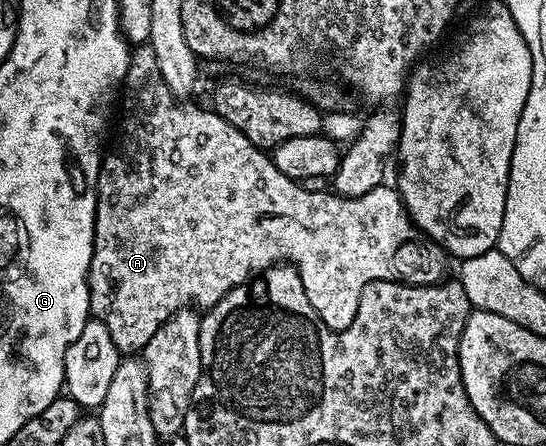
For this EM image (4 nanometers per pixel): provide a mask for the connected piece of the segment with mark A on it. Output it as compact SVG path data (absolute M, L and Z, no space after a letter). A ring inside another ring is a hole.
M138 46L131 51L130 65L124 85L124 95L120 100L122 121L118 124L118 141L114 149L105 153L102 168L98 172L98 205L96 206L96 222L94 223L94 249L88 274L88 290L90 291L90 315L95 320L104 322L112 334L112 342L116 342L119 353L138 354L145 348L148 338L170 320L173 312L180 308L197 306L205 310L211 308L224 294L241 284L247 283L274 267L275 264L292 264L300 274L300 282L308 294L308 302L318 311L322 323L334 332L342 332L352 326L352 318L356 318L356 310L360 302L360 294L364 286L377 280L397 280L400 284L441 284L447 279L446 249L435 240L424 235L408 214L402 195L394 186L383 186L376 190L368 190L368 194L360 194L360 198L340 196L333 191L313 193L306 190L301 182L288 178L276 170L273 159L263 149L258 148L236 126L224 122L220 114L209 107L197 108L194 102L183 102L175 96L174 91L164 82L164 74L160 74L160 65L156 62L156 54L149 46Z

